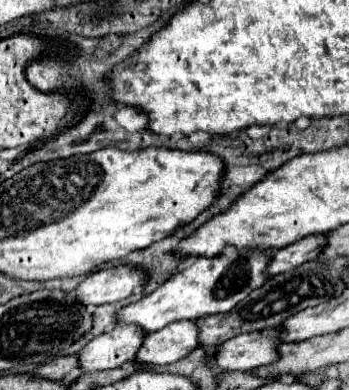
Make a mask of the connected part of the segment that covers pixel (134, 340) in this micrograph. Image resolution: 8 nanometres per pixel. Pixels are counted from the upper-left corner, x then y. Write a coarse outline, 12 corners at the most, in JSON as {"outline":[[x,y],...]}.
{"outline":[[116,325],[78,351],[82,373],[132,361],[142,331]]}

